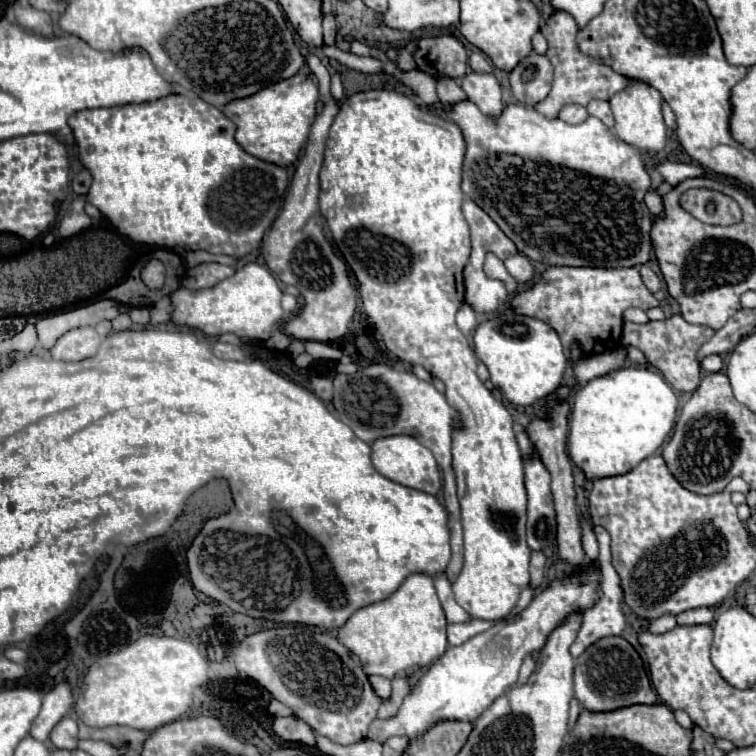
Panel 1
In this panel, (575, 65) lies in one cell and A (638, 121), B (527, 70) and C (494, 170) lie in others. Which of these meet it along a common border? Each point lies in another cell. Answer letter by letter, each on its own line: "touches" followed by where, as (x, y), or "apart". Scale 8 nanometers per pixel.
A: touches (620, 90)
B: touches (552, 80)
C: touches (544, 114)

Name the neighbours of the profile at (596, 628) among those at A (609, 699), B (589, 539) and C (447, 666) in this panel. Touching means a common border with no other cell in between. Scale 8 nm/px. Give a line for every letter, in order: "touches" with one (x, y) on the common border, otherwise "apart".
A: touches (596, 641)
B: touches (597, 544)
C: touches (600, 589)

